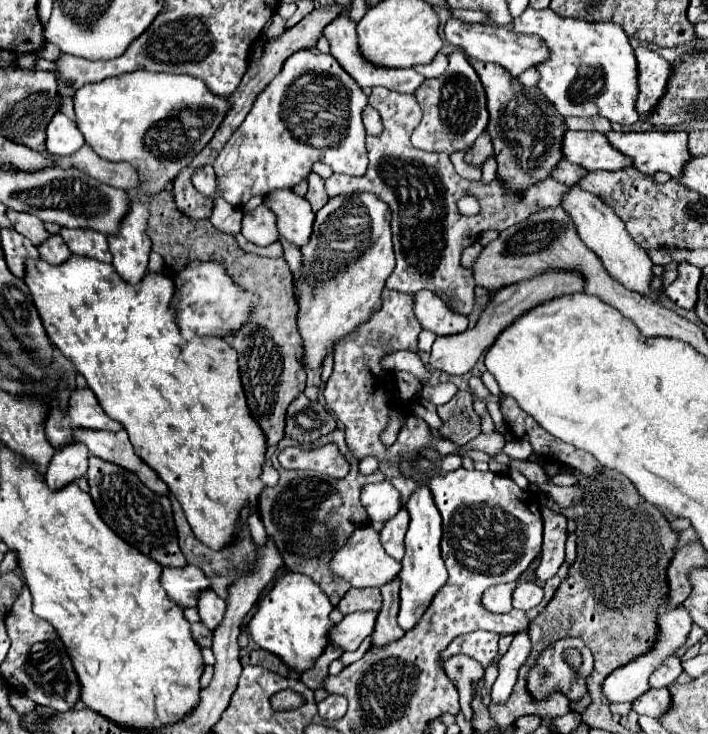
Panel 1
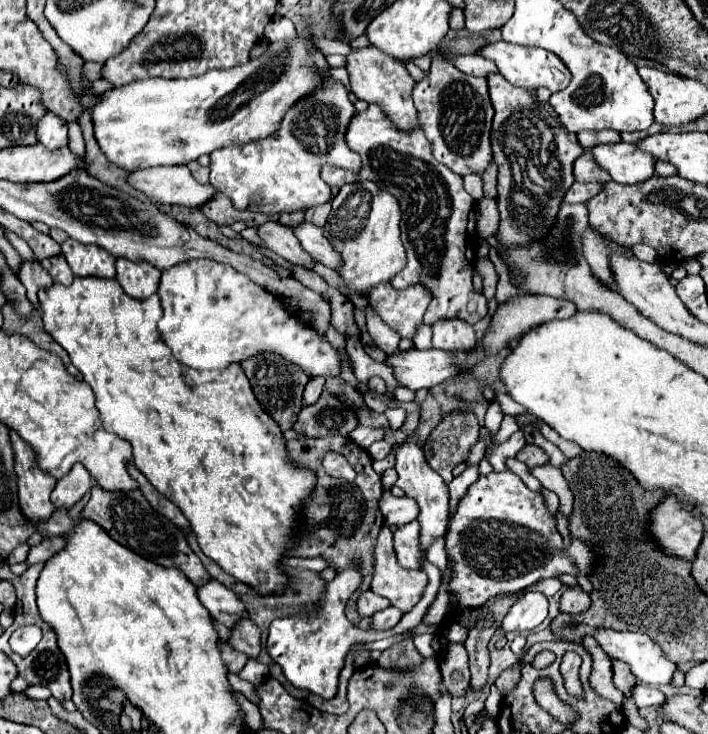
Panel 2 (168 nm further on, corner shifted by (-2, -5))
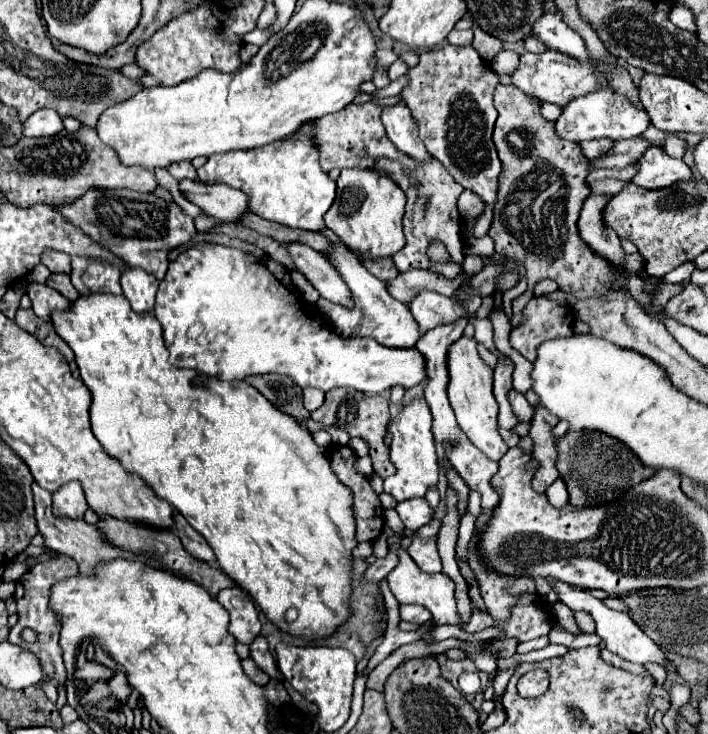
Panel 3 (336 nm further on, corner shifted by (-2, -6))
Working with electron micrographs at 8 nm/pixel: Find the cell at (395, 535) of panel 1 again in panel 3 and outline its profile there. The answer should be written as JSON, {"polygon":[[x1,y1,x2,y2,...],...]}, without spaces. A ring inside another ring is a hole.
{"polygon":[[439,520,421,526,415,530,413,540,407,548,409,556,415,560,415,564,423,572,441,572,441,558,437,554,437,532,439,532]]}

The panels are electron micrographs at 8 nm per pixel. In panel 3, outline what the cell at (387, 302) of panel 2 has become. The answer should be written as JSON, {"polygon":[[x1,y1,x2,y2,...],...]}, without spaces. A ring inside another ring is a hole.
{"polygon":[[409,270,403,276,397,276,387,282,387,292,409,306,419,292,455,292,461,284,461,278,449,280,443,274,431,270]]}

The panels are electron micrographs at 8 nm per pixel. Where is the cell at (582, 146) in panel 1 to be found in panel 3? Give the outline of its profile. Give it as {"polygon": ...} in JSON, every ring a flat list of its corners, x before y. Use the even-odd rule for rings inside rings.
{"polygon":[[647,148,645,154,635,162,637,174,633,176,633,184,655,190,655,188,667,188,679,180,691,180,691,170,683,160,671,158,663,152,663,148]]}

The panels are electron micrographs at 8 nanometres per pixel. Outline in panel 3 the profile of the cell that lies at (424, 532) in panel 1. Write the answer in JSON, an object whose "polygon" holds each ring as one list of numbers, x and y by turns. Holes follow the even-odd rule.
{"polygon":[[419,398,409,406,401,408,391,422,389,432,393,434,393,442,389,446,389,458,397,468,397,472,391,478,383,480,383,490,395,496,397,502,409,498,423,498,427,490,435,488,439,482,439,464,437,464,433,432,431,432,431,412,425,398]]}

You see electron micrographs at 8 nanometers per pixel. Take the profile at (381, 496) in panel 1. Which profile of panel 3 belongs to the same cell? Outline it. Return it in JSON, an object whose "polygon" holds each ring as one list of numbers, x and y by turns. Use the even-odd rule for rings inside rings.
{"polygon":[[411,498,411,500,403,500,397,504,395,508,405,524,405,528,409,530,415,530,415,528,421,528,423,524,431,522,431,508,427,504,425,498]]}

